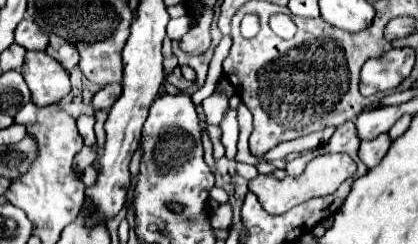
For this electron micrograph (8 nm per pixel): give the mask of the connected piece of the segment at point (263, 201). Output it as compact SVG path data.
M320 155L306 165L306 171L300 177L286 177L284 181L278 181L271 174L258 175L256 179L248 183L248 189L258 197L260 205L268 213L280 215L290 211L292 205L304 203L313 197L323 197L334 193L342 181L352 177L352 173L356 173L356 163L348 155Z

